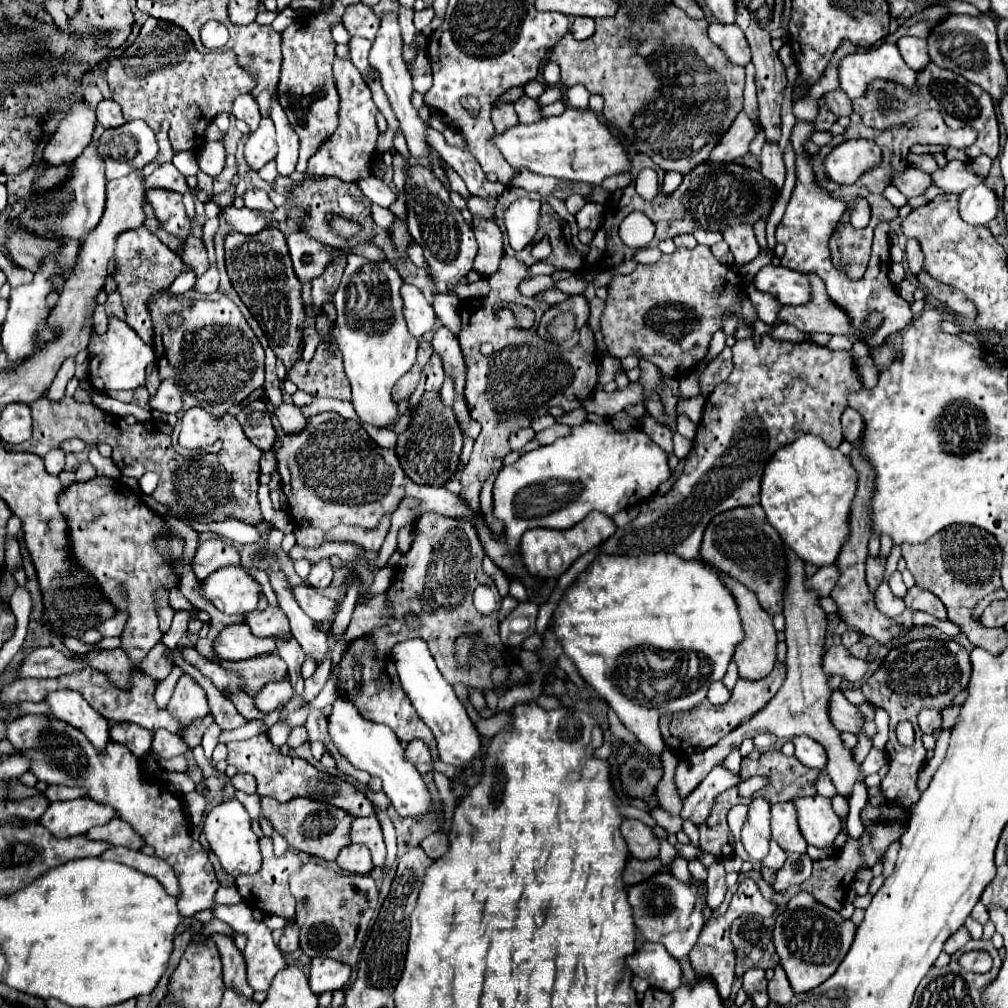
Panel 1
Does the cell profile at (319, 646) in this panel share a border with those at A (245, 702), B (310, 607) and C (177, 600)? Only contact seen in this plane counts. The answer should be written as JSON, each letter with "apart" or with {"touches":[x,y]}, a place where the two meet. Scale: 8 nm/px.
{"A":"apart","B":{"touches":[300,606]},"C":"apart"}

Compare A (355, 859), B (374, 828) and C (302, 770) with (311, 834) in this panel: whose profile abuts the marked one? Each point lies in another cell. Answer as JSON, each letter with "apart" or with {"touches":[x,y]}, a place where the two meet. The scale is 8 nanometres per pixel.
{"A":{"touches":[340,850]},"B":{"touches":[349,829]},"C":{"touches":[310,798]}}

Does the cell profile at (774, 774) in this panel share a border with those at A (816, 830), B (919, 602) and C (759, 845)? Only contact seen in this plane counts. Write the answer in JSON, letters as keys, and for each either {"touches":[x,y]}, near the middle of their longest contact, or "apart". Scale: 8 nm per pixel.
{"A":{"touches":[802,796]},"B":"apart","C":{"touches":[765,798]}}

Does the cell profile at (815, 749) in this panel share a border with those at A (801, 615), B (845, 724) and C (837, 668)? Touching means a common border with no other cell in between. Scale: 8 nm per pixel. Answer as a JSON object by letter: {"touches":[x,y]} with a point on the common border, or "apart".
{"A":{"touches":[819,743]},"B":"apart","C":"apart"}

